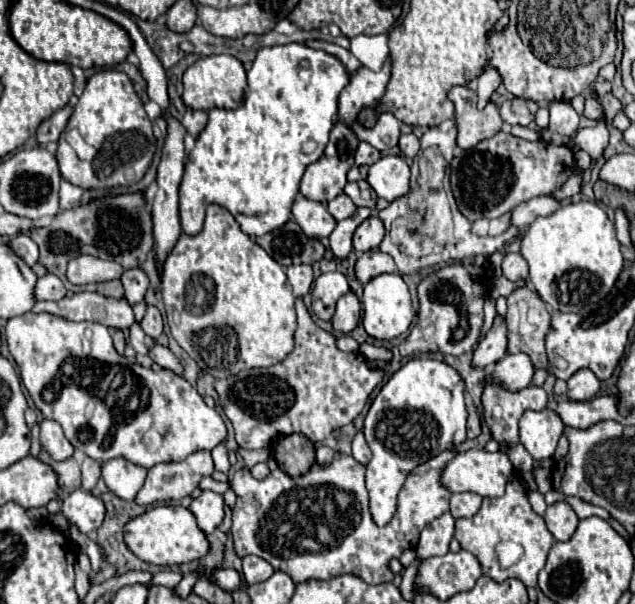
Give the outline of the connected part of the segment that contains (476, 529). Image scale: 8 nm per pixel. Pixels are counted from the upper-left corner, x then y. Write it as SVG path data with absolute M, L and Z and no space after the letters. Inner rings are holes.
M515 474L509 478L509 486L501 498L483 498L483 504L475 516L459 518L455 522L455 538L461 542L463 550L469 550L479 560L485 576L491 576L497 582L503 582L505 578L519 578L525 586L537 586L539 570L545 566L549 550L555 542L553 534L547 530L545 520L533 512L527 500L527 492ZM505 540L510 540L525 550L519 562L509 568L501 568L499 556L495 552L495 546Z

